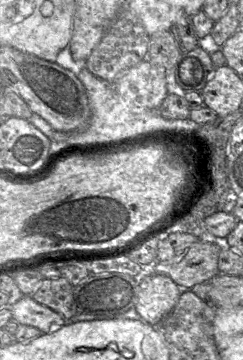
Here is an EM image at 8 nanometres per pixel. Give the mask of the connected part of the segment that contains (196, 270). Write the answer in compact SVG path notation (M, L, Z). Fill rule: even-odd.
M210 237L200 238L192 245L184 257L176 263L155 261L150 266L142 266L140 278L148 275L166 275L181 289L191 289L219 274L219 246Z

